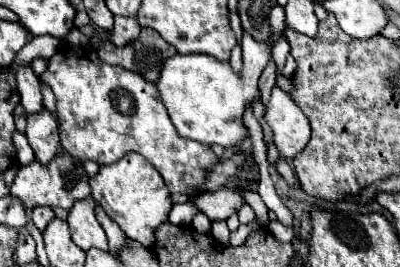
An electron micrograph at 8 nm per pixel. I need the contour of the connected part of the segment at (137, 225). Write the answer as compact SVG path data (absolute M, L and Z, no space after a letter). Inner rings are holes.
M127 152L119 162L103 166L97 176L89 178L91 196L97 204L107 212L107 216L119 224L119 228L133 240L151 246L155 240L155 230L159 224L167 222L167 214L171 210L169 192L155 172L155 168L135 152Z

